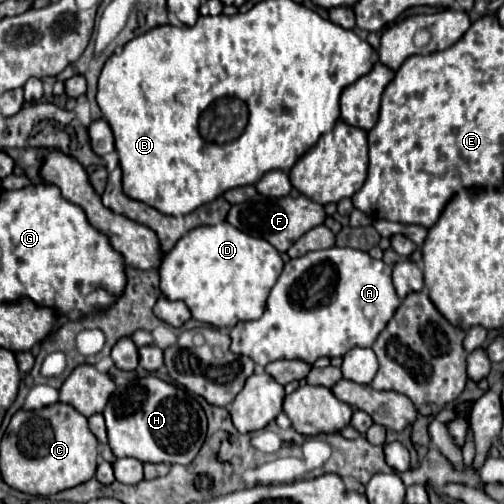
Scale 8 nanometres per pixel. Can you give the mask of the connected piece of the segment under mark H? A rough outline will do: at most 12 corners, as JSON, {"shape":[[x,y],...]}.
{"shape":[[146,376],[104,408],[116,458],[190,464],[206,414]]}

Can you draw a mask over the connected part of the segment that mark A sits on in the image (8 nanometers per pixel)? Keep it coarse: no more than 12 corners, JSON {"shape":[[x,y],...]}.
{"shape":[[332,246],[284,264],[230,350],[260,366],[372,346],[392,266]]}

